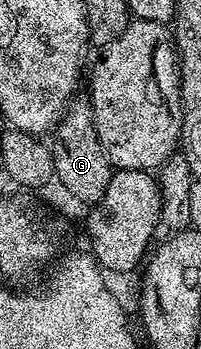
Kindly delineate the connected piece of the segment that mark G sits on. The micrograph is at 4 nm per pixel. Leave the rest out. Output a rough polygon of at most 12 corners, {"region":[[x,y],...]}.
{"region":[[73,101],[54,131],[59,185],[96,198],[114,167],[91,101]]}

